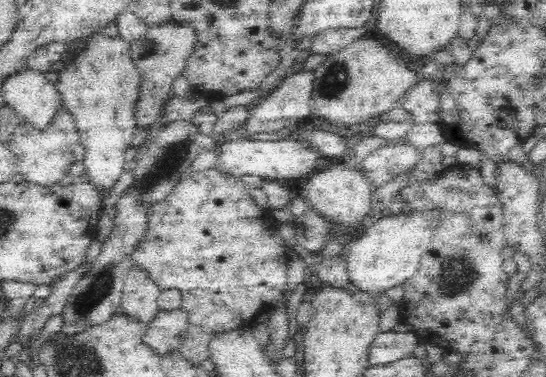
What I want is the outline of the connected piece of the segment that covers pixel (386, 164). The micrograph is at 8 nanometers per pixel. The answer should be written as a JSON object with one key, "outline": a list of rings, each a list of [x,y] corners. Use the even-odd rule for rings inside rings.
{"outline":[[[382,146],[366,156],[360,172],[373,189],[380,188],[402,172],[411,170],[422,153],[411,146]]]}

